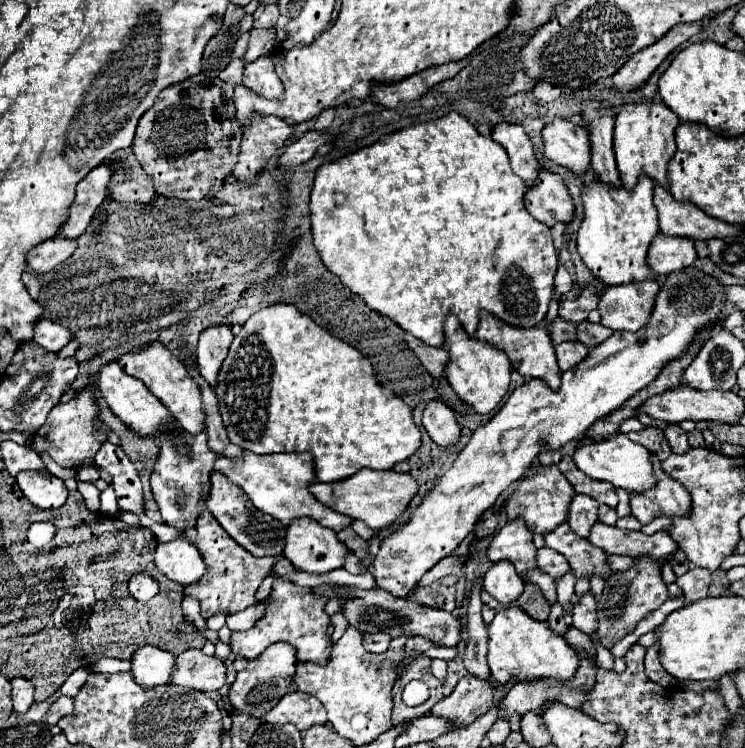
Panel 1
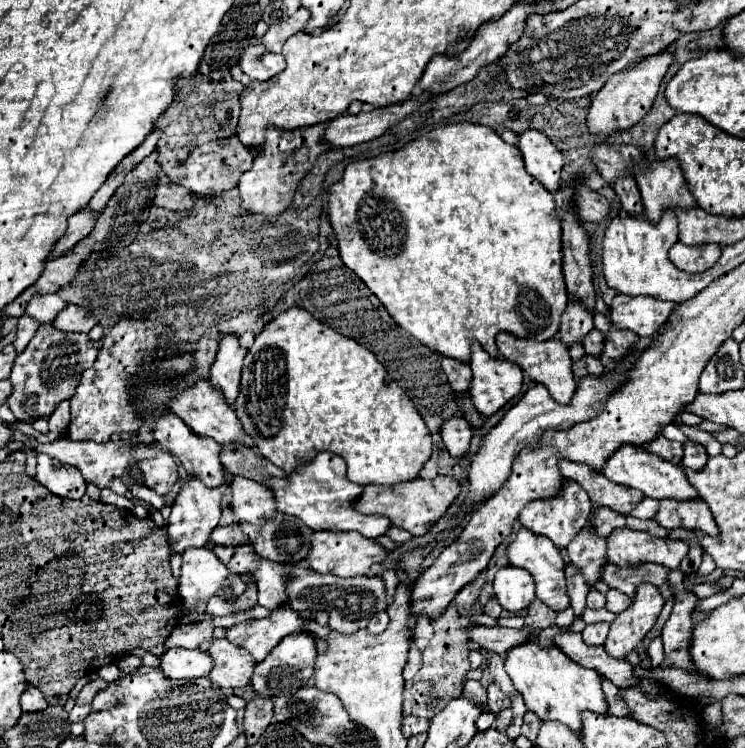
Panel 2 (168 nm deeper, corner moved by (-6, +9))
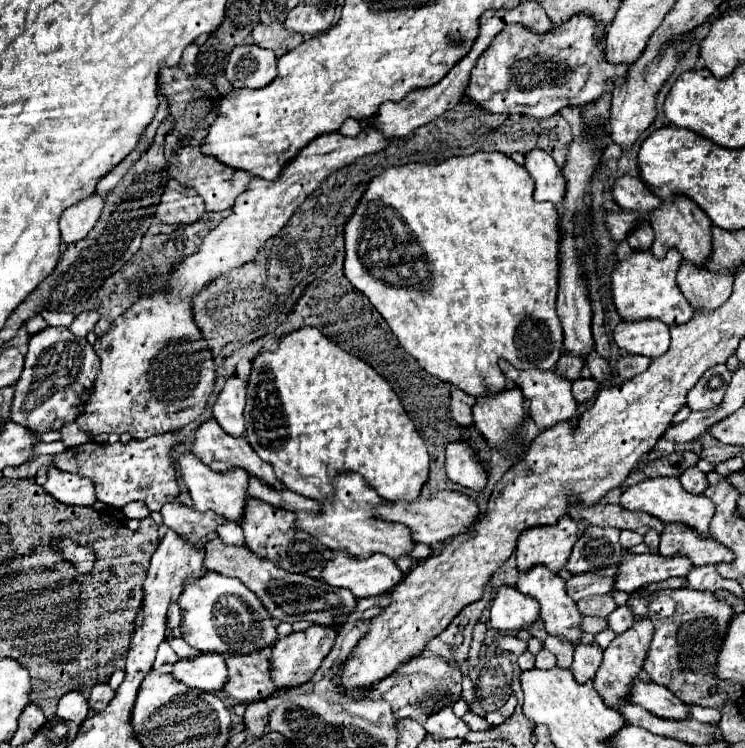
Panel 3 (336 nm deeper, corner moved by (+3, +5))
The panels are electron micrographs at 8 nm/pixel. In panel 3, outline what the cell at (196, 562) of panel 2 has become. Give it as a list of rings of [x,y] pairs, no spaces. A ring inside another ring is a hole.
[[[206,572],[200,578],[188,578],[184,592],[178,598],[182,610],[182,636],[184,640],[202,652],[230,652],[230,654],[252,654],[266,646],[272,646],[278,638],[272,616],[260,604],[258,596],[248,590],[240,580],[220,576],[218,572]]]

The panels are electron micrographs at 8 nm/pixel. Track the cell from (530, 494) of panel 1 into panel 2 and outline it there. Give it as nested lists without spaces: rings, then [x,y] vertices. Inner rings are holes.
[[[565,480],[563,496],[557,496],[553,500],[535,500],[535,504],[529,504],[523,508],[519,522],[529,532],[539,534],[539,536],[547,536],[557,548],[567,548],[569,542],[587,524],[591,510],[593,510],[593,504],[591,504],[589,496],[585,496],[585,492],[581,492],[581,488],[577,488],[577,484],[569,484],[569,480]]]

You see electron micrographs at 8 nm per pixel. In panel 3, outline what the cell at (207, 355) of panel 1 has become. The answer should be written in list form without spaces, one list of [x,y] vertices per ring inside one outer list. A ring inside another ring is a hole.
[[[236,374],[224,380],[224,388],[218,392],[218,398],[212,406],[216,422],[224,432],[232,436],[244,436],[244,404],[246,404],[246,384]]]

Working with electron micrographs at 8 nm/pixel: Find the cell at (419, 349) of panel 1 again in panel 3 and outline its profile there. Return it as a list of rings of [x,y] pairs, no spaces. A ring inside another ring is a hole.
[[[452,386],[452,392],[450,392],[450,412],[452,412],[452,418],[460,424],[460,426],[468,426],[472,424],[472,406],[476,404],[476,398],[474,396],[468,396],[466,392],[460,392],[460,388]]]

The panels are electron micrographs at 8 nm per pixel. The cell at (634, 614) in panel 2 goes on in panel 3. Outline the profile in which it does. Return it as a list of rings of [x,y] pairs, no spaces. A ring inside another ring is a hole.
[[[638,618],[632,628],[628,628],[626,632],[618,634],[608,648],[604,648],[604,658],[602,658],[602,664],[596,672],[596,678],[594,678],[594,686],[596,690],[600,692],[600,696],[604,698],[606,706],[610,708],[616,708],[620,702],[626,702],[626,696],[628,696],[628,688],[630,684],[634,682],[634,678],[638,678],[638,670],[642,668],[642,662],[644,662],[644,656],[646,656],[646,650],[648,650],[648,644],[652,640],[652,632],[654,632],[654,624],[650,622],[650,618]]]

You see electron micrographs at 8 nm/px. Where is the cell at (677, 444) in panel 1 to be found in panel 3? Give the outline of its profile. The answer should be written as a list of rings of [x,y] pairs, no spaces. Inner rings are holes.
[[[698,466],[688,468],[688,472],[684,472],[684,474],[680,476],[680,482],[682,482],[684,490],[688,490],[688,492],[692,492],[692,494],[702,494],[704,488],[708,486],[706,474],[704,474]]]

